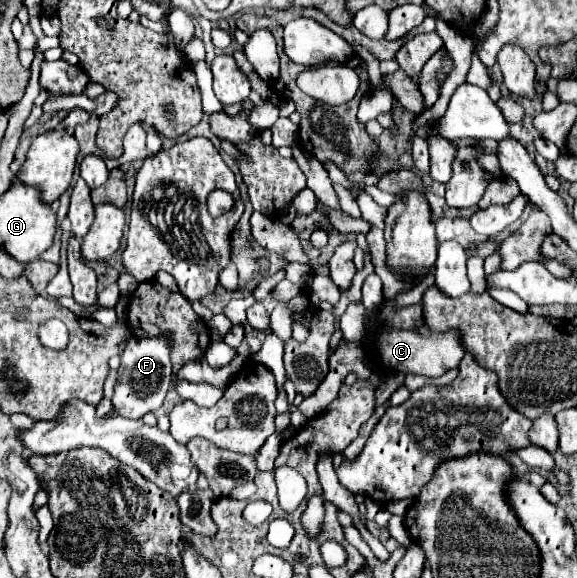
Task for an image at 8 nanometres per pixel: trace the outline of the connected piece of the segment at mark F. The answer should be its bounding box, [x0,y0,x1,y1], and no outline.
[112,334,172,420]

